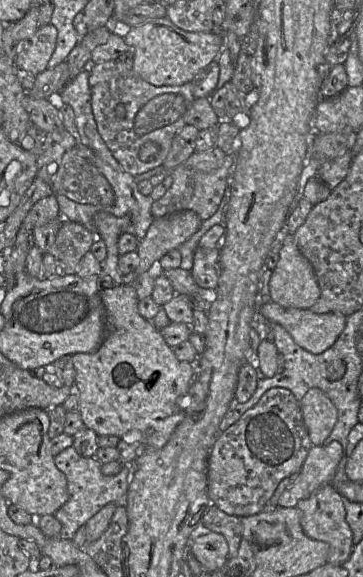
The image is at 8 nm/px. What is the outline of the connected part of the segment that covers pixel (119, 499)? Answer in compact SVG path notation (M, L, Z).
M72 446L54 456L54 463L66 477L69 498L54 514L62 525L61 531L57 537L50 538L73 539L76 531L109 503L126 507L129 487L127 467L123 466L117 475L106 476L101 472L102 463L93 457L80 456Z

